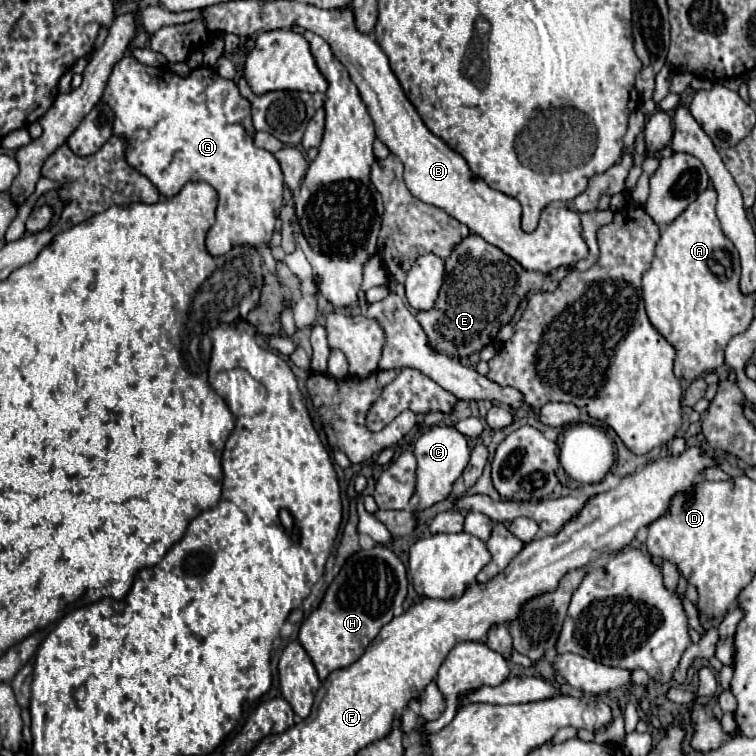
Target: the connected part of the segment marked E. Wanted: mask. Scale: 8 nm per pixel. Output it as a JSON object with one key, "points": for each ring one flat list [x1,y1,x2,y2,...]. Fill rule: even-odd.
{"points":[[470,234,466,240,462,240,462,244,458,244,458,248,454,248,450,258,446,260,446,278,444,278,444,286,440,288,440,296,438,296,436,306,430,312,418,312,416,318,418,318,420,326,424,328,424,332,428,334,432,348,436,348,438,352,448,354,450,358,468,356,468,354,480,352,486,344,492,342,498,328,512,320,520,300,526,294,532,294,536,290,554,290,558,280,568,272,569,268,564,266,556,269,556,272,552,272,552,274,528,272,516,260,506,256,502,250,488,244,484,238,480,238,476,234]]}

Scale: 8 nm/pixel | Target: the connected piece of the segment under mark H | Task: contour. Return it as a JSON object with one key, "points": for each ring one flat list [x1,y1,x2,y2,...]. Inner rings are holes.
{"points":[[374,546,350,556,350,560,330,584,318,610,304,618,298,634,298,640,312,658,322,682,326,676,330,676,330,672,348,668,362,658,368,644,378,636,382,626,386,626,394,614,402,612,406,586,406,568,390,548]]}

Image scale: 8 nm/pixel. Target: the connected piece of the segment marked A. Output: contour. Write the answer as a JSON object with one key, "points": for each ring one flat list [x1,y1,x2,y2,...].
{"points":[[708,188,674,222,662,228,652,266,642,276,642,298,646,302,648,318,652,326,674,346,674,374,678,378,696,380,708,372,716,372,716,368,724,364,724,350,728,342,748,330,750,322,754,320,754,296,744,296,740,292,738,280,738,250,722,232,720,220,716,216,716,192,714,188]]}

